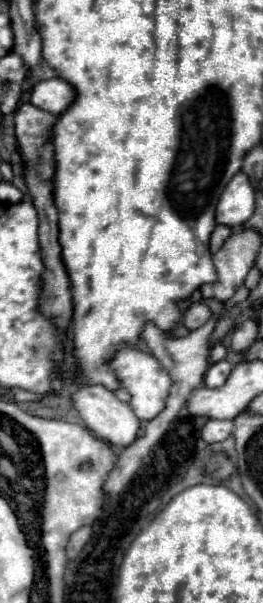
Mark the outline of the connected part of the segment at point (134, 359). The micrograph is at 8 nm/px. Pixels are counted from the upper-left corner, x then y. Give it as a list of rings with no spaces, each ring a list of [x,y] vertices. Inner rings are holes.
[[[123,346],[113,356],[111,368],[117,372],[121,386],[131,394],[131,408],[139,420],[143,420],[143,422],[153,420],[165,408],[165,400],[167,400],[169,388],[171,388],[171,378],[167,374],[167,370],[159,364],[157,358],[153,358],[151,354],[147,354],[139,348]]]

